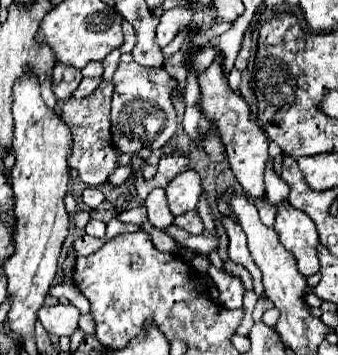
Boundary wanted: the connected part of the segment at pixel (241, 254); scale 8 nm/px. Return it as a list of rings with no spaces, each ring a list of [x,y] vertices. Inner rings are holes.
[[[222,216],[220,218],[226,234],[228,234],[228,240],[230,240],[230,246],[228,246],[228,256],[232,262],[248,268],[248,272],[252,274],[254,278],[254,284],[258,286],[260,280],[262,280],[262,274],[258,272],[258,268],[254,266],[252,258],[250,258],[250,252],[248,252],[248,246],[246,246],[246,234],[242,232],[242,228],[230,218],[230,216]]]

